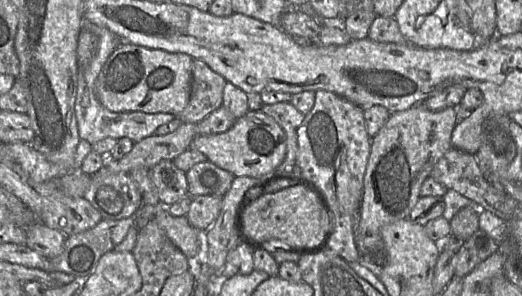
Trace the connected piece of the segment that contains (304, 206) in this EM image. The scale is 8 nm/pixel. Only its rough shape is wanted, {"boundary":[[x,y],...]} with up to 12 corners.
{"boundary":[[301,185],[243,214],[256,244],[307,251],[327,243],[327,215]]}

